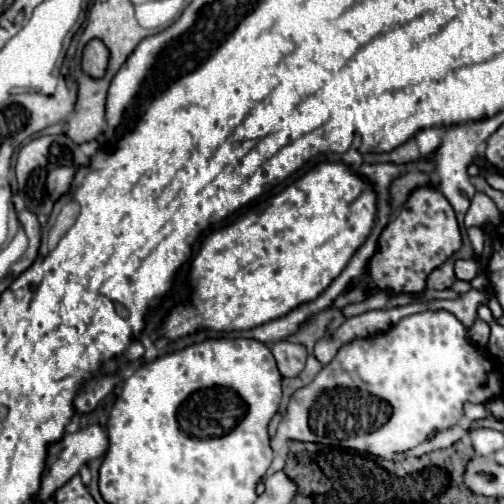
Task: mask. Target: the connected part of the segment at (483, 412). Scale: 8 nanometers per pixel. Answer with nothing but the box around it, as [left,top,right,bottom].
[465,404,491,420]

